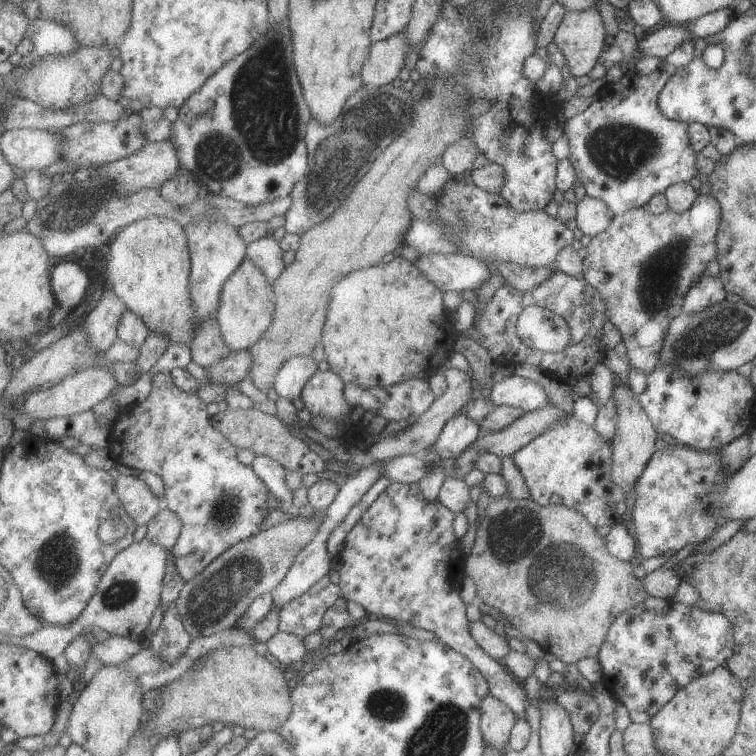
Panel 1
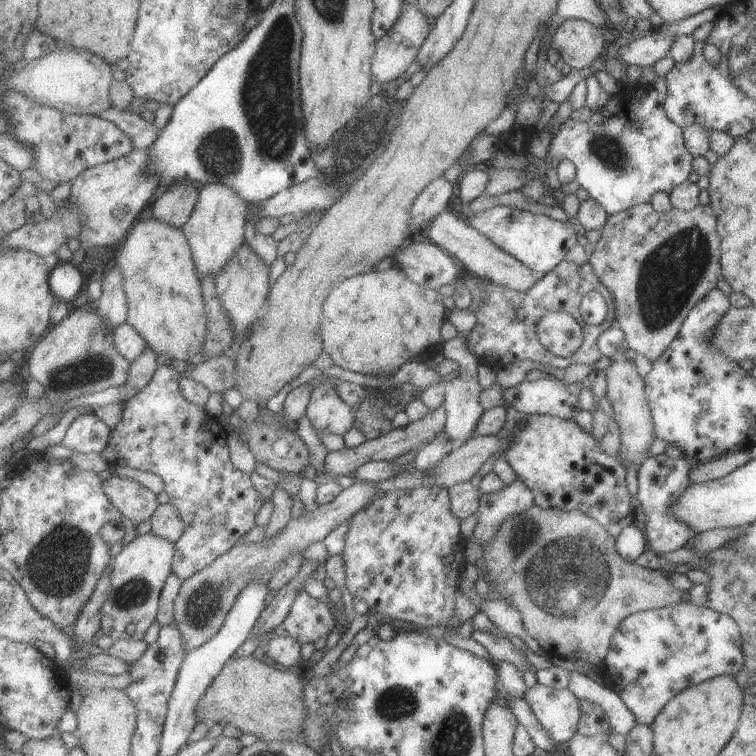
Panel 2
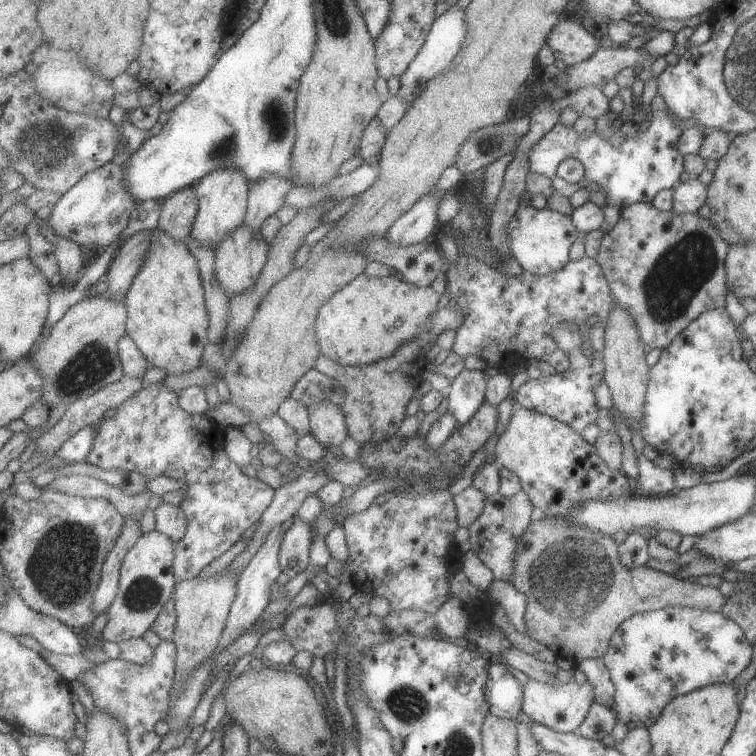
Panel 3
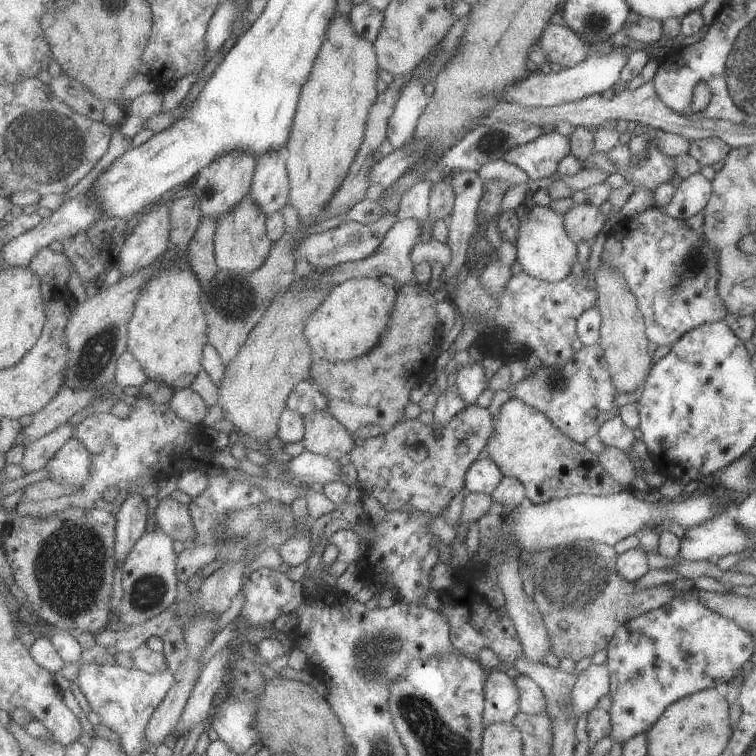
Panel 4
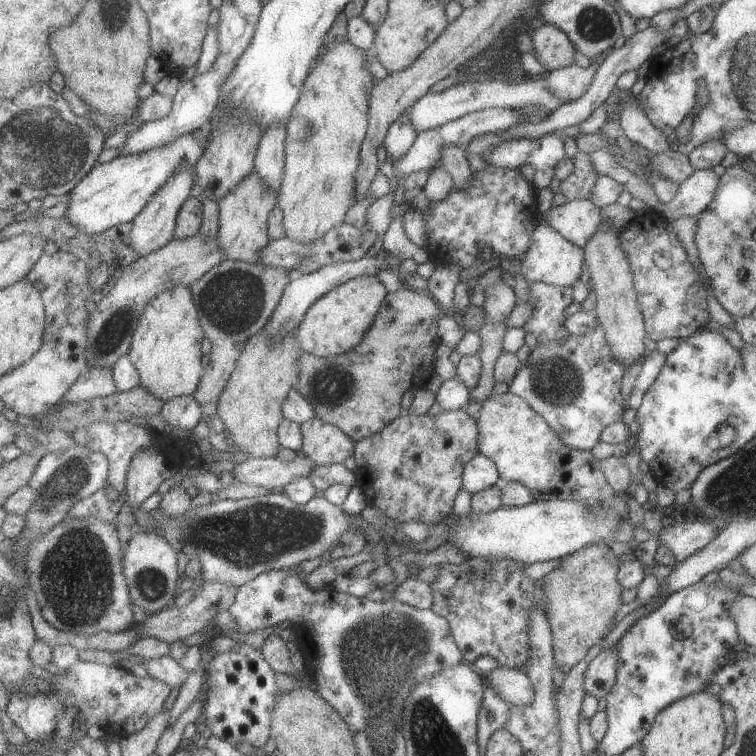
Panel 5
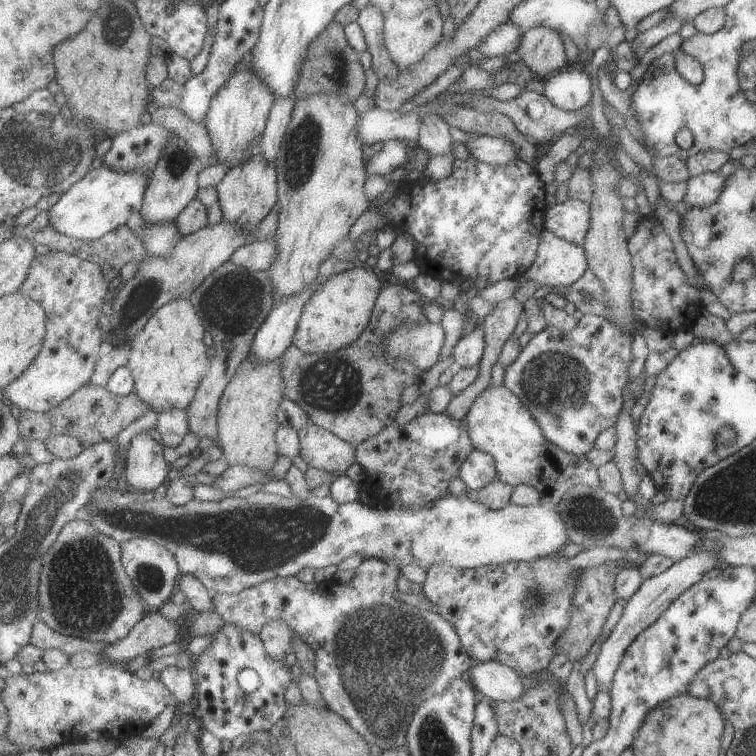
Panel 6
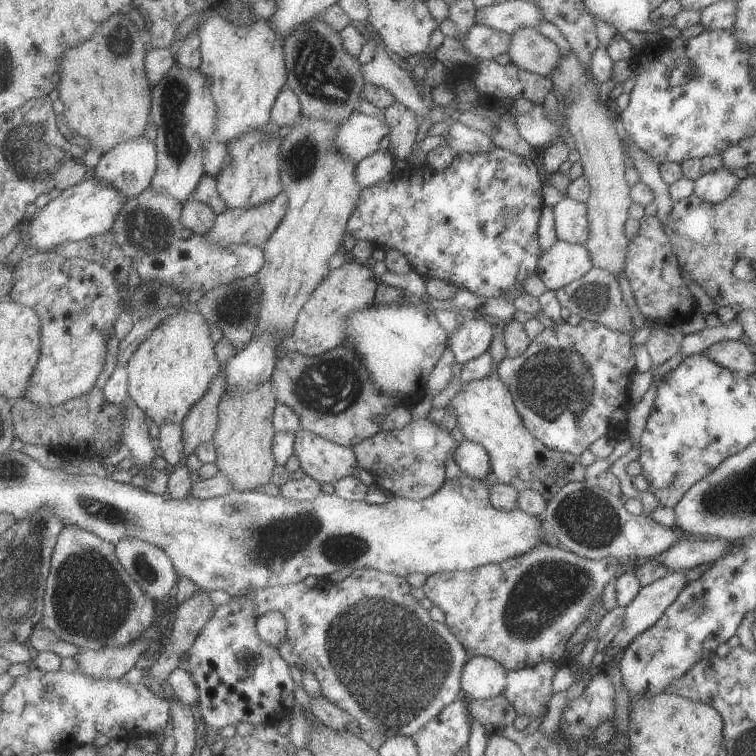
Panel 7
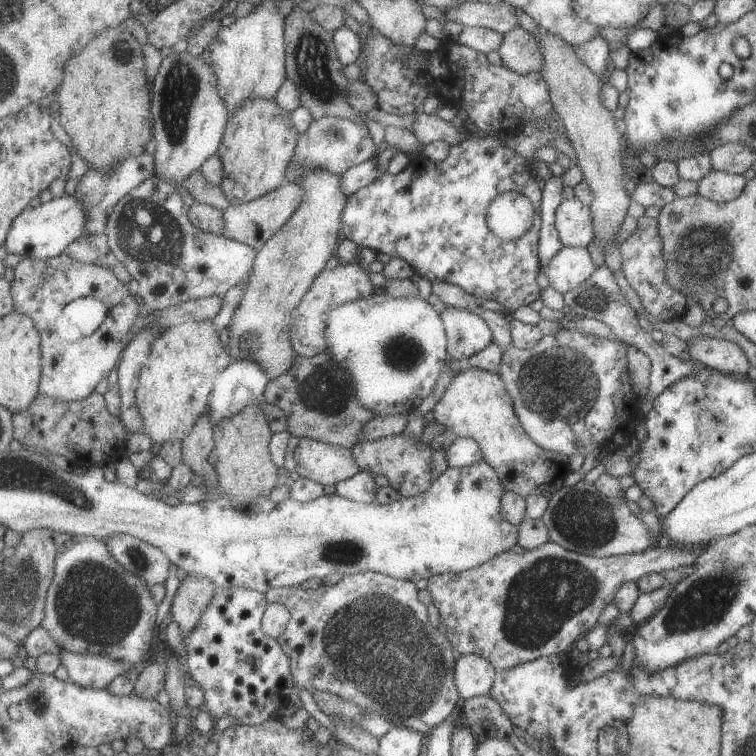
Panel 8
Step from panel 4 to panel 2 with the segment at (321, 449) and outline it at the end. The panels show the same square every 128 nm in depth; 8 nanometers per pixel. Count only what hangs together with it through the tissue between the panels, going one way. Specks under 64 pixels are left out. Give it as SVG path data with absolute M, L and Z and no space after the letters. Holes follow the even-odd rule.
M322 383L312 389L308 406L309 420L322 434L347 434L356 422L353 406L347 404L333 383Z

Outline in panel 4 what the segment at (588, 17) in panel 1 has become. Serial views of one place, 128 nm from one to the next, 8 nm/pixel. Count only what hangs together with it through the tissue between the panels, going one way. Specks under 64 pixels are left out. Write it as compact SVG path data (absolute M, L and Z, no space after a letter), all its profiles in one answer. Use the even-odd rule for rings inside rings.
M559 19L548 24L539 46L544 53L544 59L551 64L557 63L562 68L577 66L587 56L583 38Z

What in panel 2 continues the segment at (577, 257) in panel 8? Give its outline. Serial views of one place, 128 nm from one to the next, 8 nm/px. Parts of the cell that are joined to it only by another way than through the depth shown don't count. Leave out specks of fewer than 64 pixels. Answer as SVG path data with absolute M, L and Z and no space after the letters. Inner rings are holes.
M498 205L479 211L467 218L468 223L490 238L497 246L516 256L531 270L546 275L555 270L565 256L577 246L576 221L559 221L545 214L531 214L531 212L511 208L511 206Z

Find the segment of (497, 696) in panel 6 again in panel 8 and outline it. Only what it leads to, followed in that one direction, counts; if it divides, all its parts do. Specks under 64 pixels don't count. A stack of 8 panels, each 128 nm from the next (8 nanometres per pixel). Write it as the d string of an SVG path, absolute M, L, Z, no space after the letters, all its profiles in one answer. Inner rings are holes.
M478 654L461 655L456 660L456 685L465 700L489 695L496 682L496 666Z

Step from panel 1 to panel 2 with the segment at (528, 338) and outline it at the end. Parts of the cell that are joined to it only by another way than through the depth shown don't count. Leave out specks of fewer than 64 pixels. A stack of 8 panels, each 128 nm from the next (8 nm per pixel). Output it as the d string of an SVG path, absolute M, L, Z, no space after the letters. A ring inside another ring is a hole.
M567 311L539 316L536 329L543 346L558 357L572 357L585 338L580 322Z

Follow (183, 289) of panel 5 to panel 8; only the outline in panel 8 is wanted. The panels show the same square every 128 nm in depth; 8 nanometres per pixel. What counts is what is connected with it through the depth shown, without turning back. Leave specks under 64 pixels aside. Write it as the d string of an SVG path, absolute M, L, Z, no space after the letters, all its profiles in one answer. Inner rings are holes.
M210 320L188 322L165 330L161 337L154 340L149 362L143 367L136 390L142 416L142 432L159 444L171 441L183 442L196 427L197 421L207 412L216 380L232 362L229 348L223 346L219 331Z

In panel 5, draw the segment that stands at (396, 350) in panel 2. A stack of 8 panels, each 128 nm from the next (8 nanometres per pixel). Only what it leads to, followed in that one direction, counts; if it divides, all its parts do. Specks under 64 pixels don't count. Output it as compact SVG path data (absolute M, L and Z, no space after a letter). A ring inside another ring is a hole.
M363 275L337 285L307 311L296 332L298 344L303 351L318 357L332 357L353 350L367 335L387 296L385 284L376 275Z

